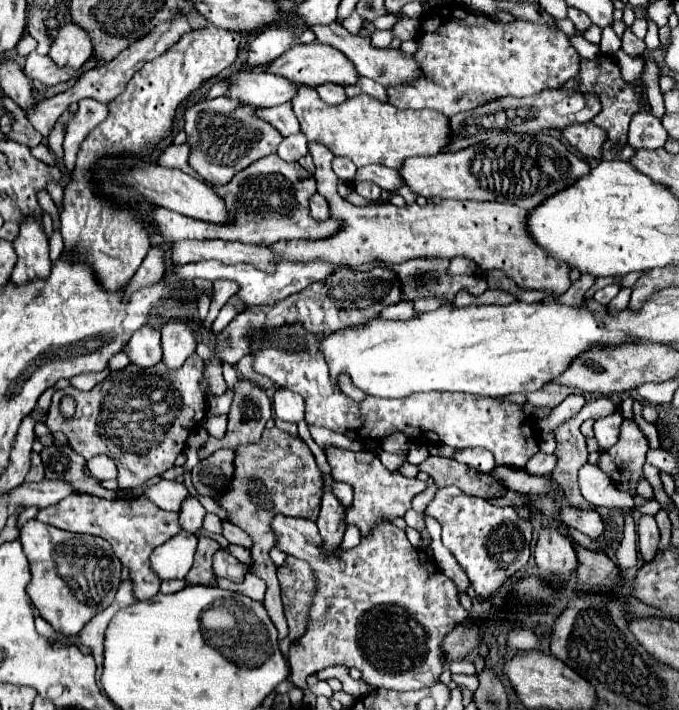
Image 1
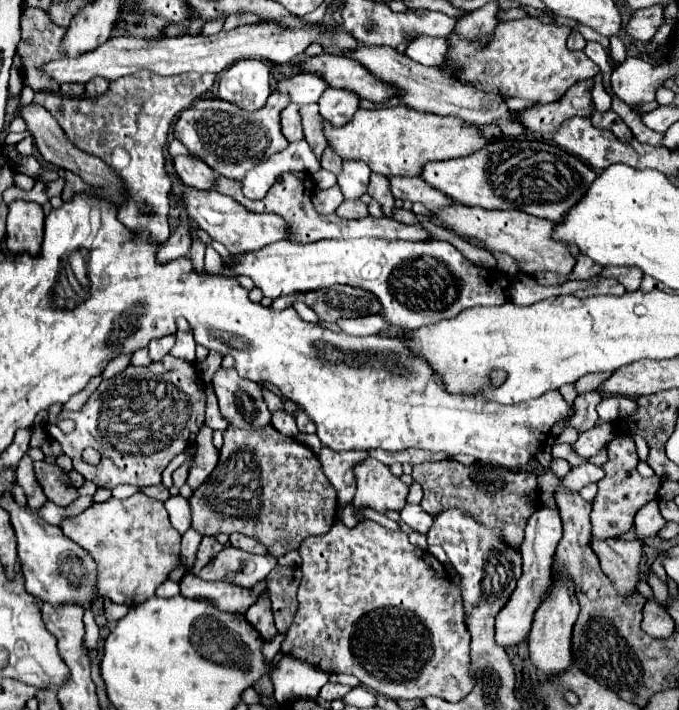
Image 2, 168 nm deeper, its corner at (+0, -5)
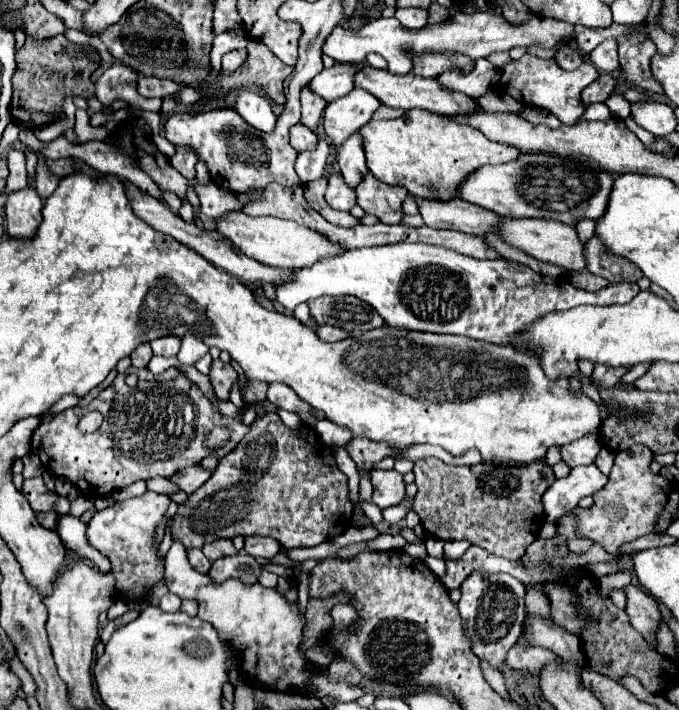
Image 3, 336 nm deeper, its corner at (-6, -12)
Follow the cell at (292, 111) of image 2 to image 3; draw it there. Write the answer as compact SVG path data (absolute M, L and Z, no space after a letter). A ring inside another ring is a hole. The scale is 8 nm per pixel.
M295 124L295 126L291 128L291 146L293 146L297 152L315 150L315 148L317 148L317 136L315 136L315 132L311 132L307 126Z

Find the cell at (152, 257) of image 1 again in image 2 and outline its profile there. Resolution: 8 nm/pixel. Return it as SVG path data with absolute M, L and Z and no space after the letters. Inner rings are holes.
M179 223L177 231L157 249L157 261L159 263L169 263L173 259L185 257L189 255L189 247L191 247L191 235L185 223Z

